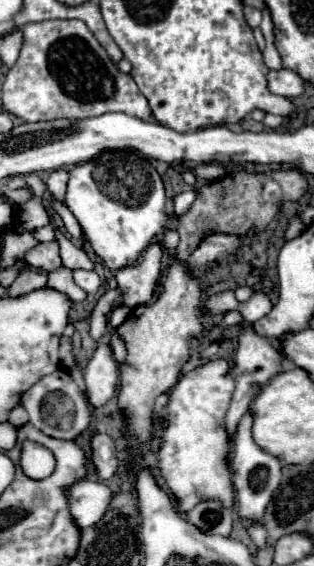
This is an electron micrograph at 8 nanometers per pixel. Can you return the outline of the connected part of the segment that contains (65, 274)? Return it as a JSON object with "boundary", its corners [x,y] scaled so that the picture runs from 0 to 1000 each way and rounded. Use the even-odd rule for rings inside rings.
{"boundary":[[[204,470],[185,479],[166,479],[153,486],[153,507],[185,511],[197,518],[210,518],[229,532],[268,532],[274,528],[274,514],[261,514],[236,496],[229,496],[229,479]]]}

